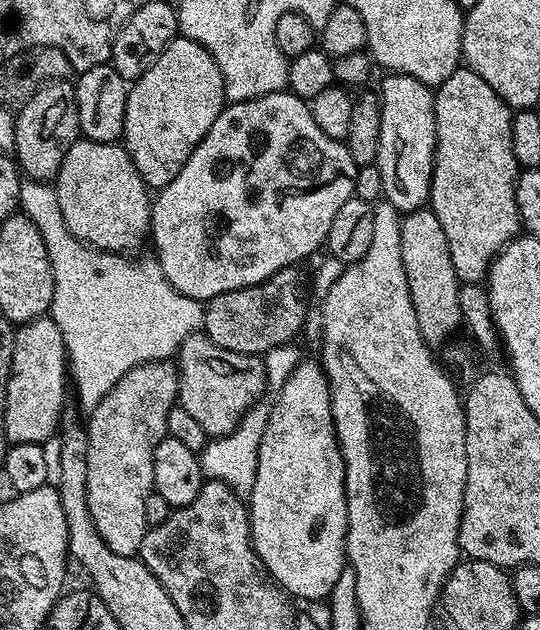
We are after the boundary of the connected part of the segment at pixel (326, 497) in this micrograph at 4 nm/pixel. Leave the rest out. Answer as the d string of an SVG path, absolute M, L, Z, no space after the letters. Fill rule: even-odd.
M301 361L275 395L276 400L270 403L266 433L262 433L262 445L258 449L258 473L250 496L252 547L265 571L289 596L303 601L324 601L346 566L344 546L348 532L344 458L332 424L332 390L319 362Z

